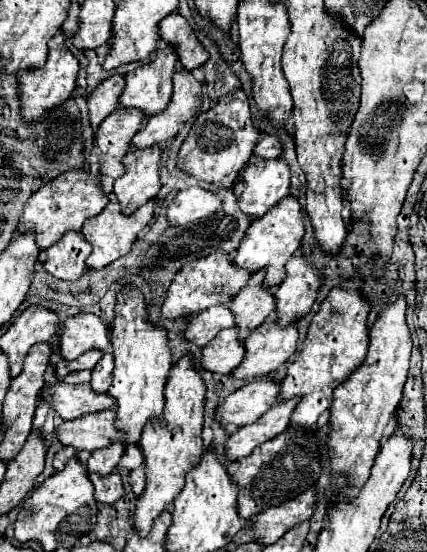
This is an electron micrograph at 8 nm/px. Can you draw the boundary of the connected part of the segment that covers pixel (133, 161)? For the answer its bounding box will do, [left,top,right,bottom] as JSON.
[113,146,163,214]

